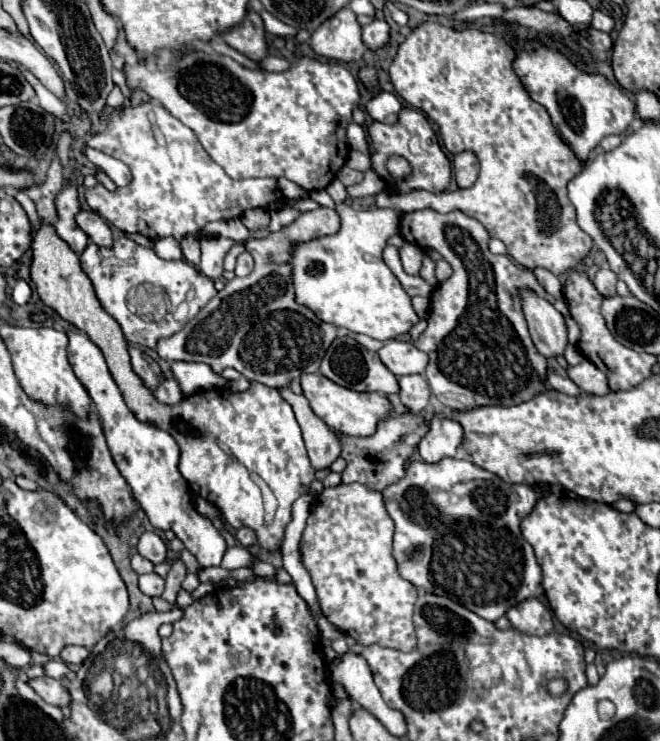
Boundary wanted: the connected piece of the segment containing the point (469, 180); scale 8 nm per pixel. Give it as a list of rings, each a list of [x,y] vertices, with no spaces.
[[[459,153],[453,159],[453,169],[455,169],[455,181],[461,189],[467,189],[475,183],[479,175],[479,161],[475,159],[473,153]]]

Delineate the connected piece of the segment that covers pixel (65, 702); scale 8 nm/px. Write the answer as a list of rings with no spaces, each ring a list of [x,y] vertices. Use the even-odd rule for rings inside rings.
[[[39,677],[39,679],[31,679],[29,685],[37,691],[37,695],[41,695],[47,703],[55,705],[55,707],[69,707],[71,705],[71,695],[67,691],[67,687],[51,677]]]

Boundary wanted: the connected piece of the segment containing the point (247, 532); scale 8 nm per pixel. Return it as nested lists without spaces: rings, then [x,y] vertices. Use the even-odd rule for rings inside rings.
[[[241,527],[241,529],[237,529],[235,539],[237,539],[243,547],[251,547],[251,545],[257,541],[257,535],[255,535],[255,531],[249,529],[249,527]]]

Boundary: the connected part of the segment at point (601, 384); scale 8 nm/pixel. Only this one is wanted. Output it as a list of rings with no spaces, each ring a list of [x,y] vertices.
[[[587,359],[577,367],[569,367],[567,375],[581,391],[587,391],[593,395],[607,395],[609,393],[607,377]]]

